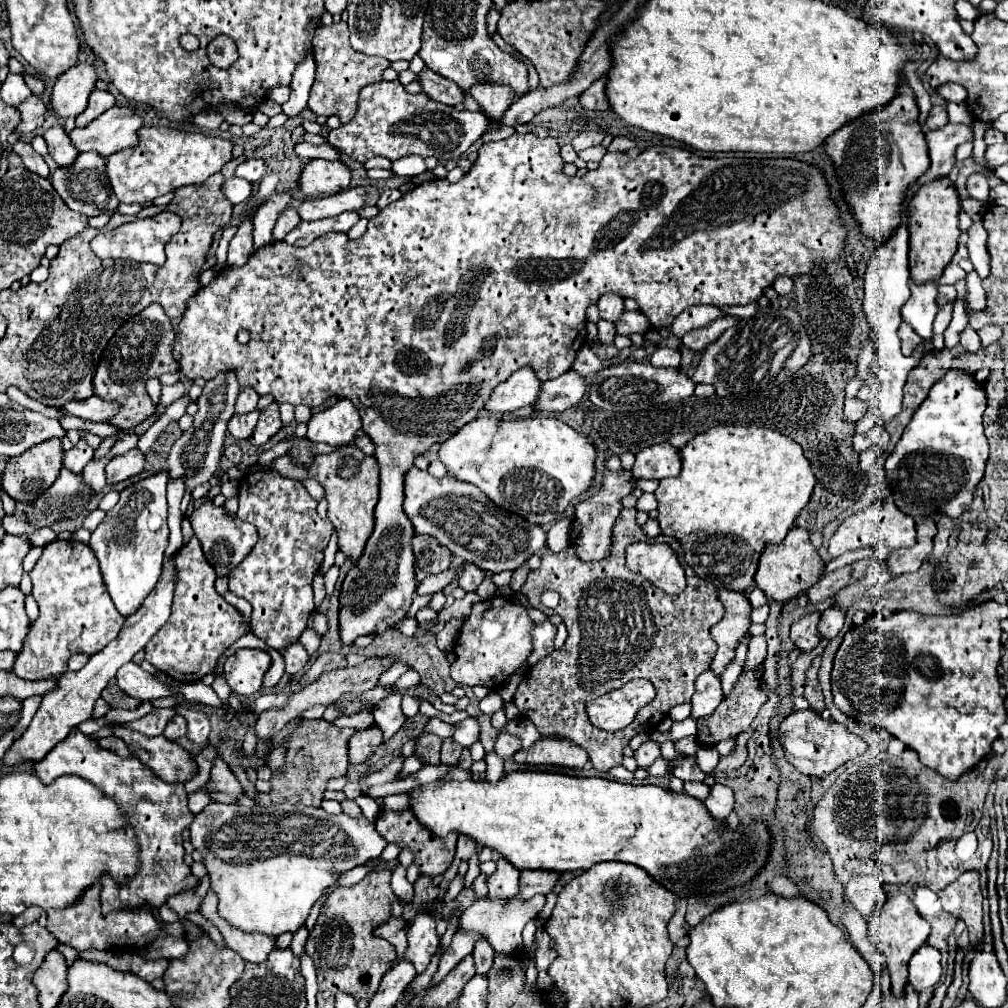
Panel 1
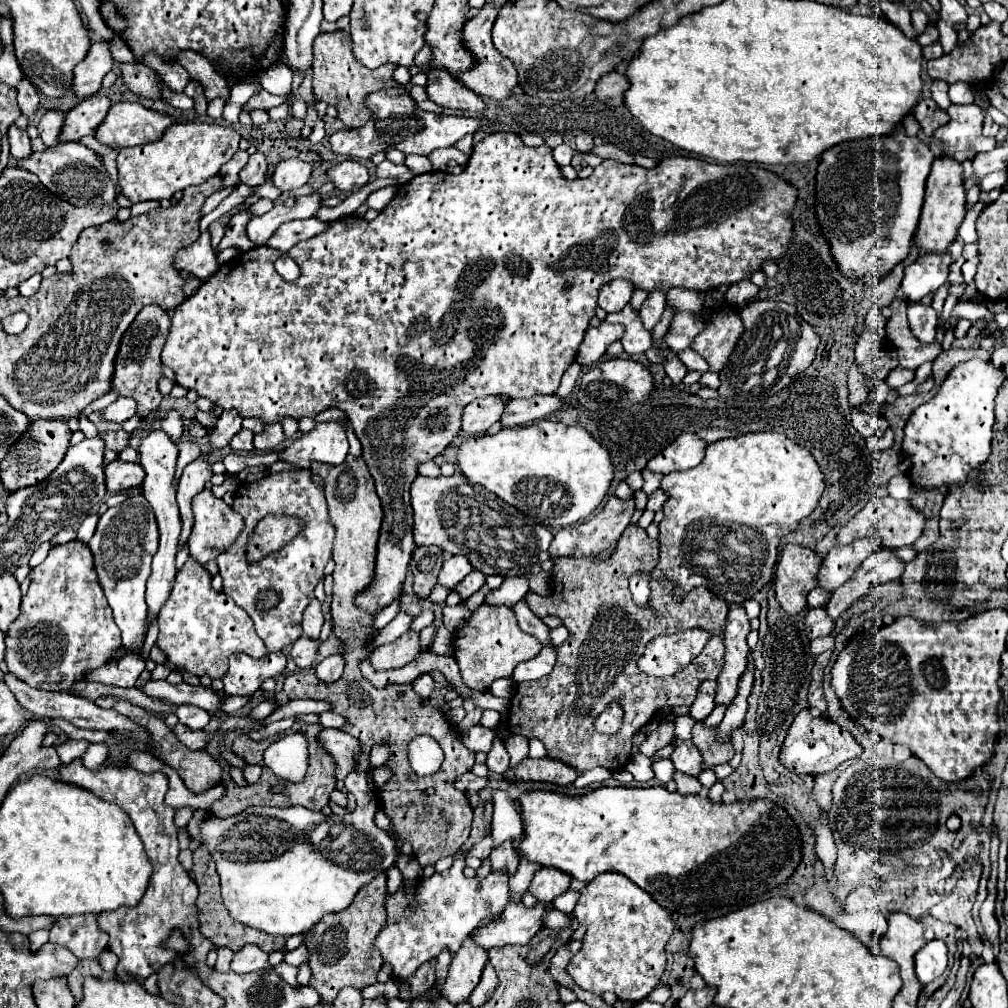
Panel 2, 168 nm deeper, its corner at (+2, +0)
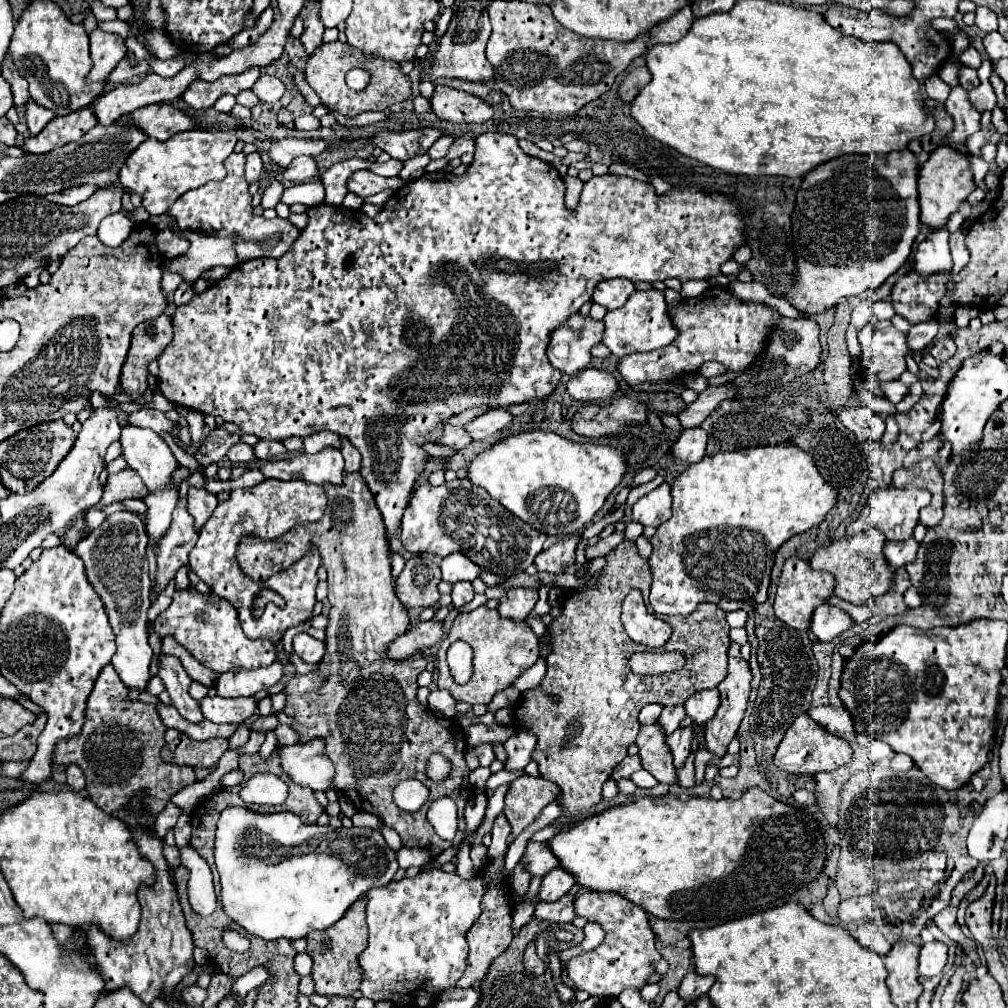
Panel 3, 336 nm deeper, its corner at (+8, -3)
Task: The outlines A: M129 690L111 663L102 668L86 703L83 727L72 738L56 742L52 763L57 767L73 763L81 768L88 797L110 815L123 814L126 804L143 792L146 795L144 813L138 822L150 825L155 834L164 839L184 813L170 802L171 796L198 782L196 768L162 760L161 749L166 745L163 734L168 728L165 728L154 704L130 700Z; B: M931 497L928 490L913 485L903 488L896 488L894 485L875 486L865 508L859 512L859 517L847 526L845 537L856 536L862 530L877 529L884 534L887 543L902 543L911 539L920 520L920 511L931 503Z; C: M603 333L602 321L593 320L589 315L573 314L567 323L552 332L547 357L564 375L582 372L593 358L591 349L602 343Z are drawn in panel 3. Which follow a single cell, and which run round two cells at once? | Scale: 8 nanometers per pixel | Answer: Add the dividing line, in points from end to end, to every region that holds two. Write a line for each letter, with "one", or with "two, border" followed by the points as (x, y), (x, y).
A: two, border (169, 800), (164, 805), (164, 808), (153, 818), (153, 823), (150, 825)
B: one
C: one

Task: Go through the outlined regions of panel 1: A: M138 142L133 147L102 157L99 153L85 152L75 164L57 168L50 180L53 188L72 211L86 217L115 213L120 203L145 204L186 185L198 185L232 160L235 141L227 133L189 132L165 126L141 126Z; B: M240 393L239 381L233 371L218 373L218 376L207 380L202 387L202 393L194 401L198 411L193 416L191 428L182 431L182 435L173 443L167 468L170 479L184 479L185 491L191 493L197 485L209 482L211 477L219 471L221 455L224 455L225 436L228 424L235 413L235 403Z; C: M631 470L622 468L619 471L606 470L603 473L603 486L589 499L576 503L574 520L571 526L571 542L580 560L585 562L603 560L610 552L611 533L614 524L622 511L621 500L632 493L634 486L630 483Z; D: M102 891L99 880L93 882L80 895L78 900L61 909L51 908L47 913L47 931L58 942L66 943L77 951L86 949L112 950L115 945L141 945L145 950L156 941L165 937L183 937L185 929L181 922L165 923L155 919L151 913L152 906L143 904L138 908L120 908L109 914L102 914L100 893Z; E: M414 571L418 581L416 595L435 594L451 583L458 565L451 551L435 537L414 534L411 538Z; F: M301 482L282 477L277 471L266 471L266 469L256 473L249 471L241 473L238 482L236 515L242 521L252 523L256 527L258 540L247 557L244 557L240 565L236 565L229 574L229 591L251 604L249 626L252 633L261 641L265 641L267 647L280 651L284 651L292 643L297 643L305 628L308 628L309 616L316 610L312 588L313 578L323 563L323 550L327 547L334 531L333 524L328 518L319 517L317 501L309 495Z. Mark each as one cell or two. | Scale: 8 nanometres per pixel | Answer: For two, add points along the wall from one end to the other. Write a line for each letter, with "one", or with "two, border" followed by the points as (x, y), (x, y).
A: two, border (105, 158), (105, 176), (119, 203)
B: one
C: one
D: one
E: two, border (453, 561), (448, 569), (425, 576), (418, 582)
F: one

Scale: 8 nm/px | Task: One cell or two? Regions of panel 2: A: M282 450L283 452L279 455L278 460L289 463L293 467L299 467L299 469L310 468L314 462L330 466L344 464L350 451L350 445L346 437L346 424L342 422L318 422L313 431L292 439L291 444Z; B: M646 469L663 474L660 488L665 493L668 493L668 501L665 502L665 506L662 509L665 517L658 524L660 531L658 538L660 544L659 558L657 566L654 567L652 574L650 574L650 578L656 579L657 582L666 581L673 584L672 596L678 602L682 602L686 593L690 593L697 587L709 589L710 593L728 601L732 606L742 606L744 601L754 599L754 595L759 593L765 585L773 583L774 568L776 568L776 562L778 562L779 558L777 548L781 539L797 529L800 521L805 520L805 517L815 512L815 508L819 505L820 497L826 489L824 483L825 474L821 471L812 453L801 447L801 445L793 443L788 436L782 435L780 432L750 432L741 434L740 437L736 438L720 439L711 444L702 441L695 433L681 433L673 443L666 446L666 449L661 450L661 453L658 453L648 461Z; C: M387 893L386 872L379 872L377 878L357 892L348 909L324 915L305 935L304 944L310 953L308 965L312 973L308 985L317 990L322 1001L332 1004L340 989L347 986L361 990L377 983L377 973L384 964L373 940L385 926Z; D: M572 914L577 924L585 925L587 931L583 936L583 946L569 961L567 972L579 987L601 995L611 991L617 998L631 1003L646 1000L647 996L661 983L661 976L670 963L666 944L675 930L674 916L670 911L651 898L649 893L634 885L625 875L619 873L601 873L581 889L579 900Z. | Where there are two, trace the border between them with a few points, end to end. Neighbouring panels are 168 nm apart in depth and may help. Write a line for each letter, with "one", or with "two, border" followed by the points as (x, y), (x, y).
A: one
B: two, border (707, 443), (704, 457), (698, 464), (687, 469), (667, 473), (663, 476)
C: one
D: one

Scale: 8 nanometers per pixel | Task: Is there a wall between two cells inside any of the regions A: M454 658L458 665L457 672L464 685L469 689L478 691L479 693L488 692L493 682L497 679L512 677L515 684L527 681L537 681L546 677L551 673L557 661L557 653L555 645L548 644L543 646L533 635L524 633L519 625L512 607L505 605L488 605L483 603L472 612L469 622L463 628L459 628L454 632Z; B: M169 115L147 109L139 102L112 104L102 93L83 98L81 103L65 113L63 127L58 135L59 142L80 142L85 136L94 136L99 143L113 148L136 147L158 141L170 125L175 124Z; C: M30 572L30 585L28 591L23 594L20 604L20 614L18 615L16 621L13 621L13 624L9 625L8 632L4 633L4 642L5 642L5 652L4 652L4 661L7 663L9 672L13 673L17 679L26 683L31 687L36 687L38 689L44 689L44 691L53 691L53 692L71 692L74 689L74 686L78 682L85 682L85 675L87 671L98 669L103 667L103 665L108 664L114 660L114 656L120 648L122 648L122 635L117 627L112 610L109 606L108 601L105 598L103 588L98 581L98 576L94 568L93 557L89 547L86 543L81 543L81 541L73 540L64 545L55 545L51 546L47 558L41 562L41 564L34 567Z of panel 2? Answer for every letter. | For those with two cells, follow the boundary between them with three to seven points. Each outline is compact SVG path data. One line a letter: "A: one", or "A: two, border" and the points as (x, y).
A: two, border (543, 646), (533, 658), (521, 662), (513, 670), (512, 676)
B: two, border (112, 104), (94, 132), (94, 136)
C: one

